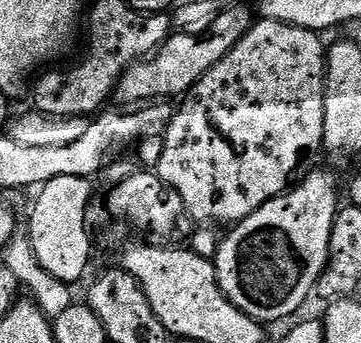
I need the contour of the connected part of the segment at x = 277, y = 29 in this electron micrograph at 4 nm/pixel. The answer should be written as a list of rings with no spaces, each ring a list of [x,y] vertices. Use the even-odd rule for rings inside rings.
[[[254,20],[247,35],[243,35],[243,39],[239,39],[239,43],[235,43],[235,47],[231,47],[231,51],[199,79],[199,83],[192,85],[176,106],[163,134],[165,150],[155,172],[165,185],[177,192],[179,199],[183,199],[186,214],[201,221],[197,223],[232,227],[263,207],[263,203],[289,192],[294,182],[300,183],[320,162],[317,160],[323,154],[325,144],[327,52],[326,42],[321,42],[321,37],[315,29]]]

